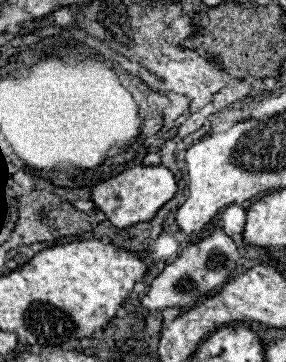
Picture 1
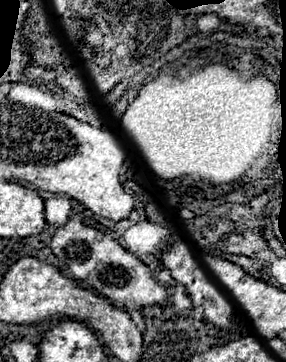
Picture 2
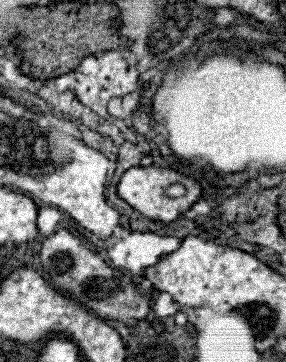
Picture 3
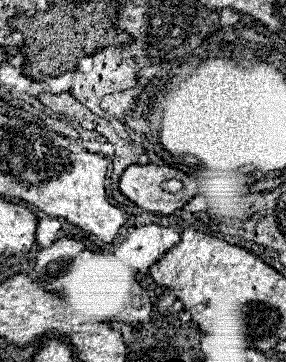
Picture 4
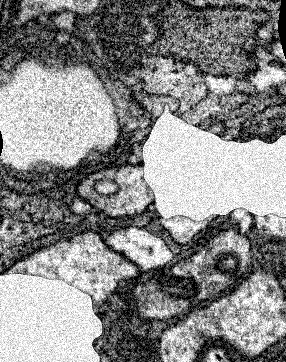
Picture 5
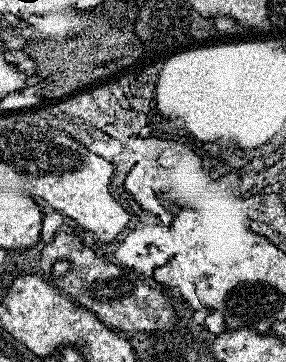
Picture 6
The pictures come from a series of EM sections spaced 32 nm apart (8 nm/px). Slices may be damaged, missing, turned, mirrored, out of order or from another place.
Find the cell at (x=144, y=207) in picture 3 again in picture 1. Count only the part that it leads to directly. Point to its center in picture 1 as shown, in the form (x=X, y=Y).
(x=137, y=195)

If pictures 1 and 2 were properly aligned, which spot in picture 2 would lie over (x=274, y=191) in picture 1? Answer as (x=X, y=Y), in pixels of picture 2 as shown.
(x=15, y=182)

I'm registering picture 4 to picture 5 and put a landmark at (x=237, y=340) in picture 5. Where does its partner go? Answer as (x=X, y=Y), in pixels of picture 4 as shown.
(x=35, y=333)

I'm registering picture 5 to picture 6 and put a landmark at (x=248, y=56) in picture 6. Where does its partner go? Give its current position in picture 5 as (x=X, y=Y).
(x=32, y=86)

